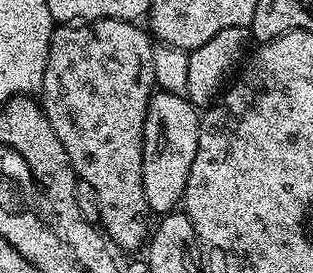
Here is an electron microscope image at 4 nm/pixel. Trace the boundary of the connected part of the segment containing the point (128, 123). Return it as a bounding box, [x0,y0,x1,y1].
[41,20,153,252]

